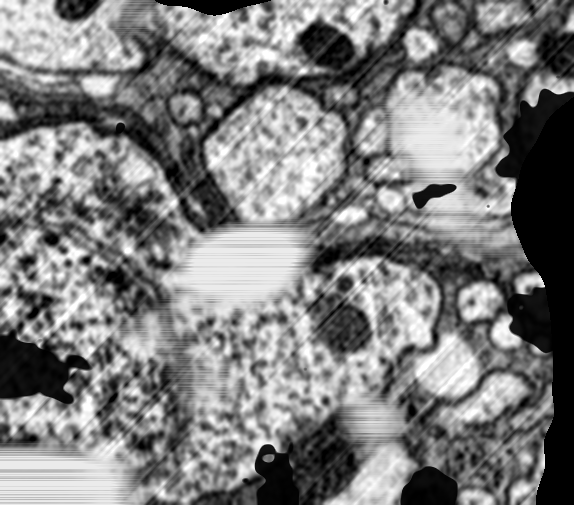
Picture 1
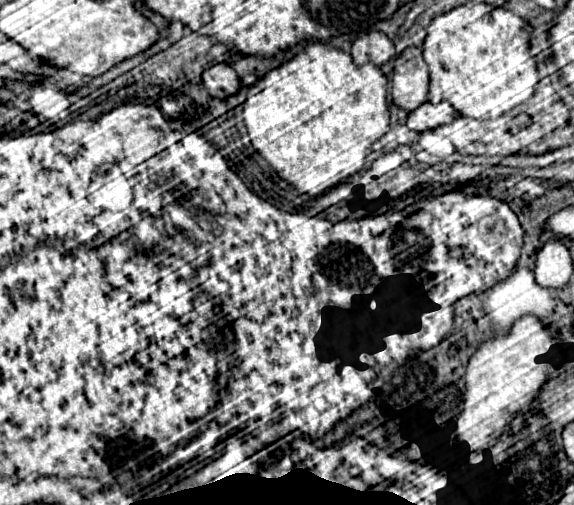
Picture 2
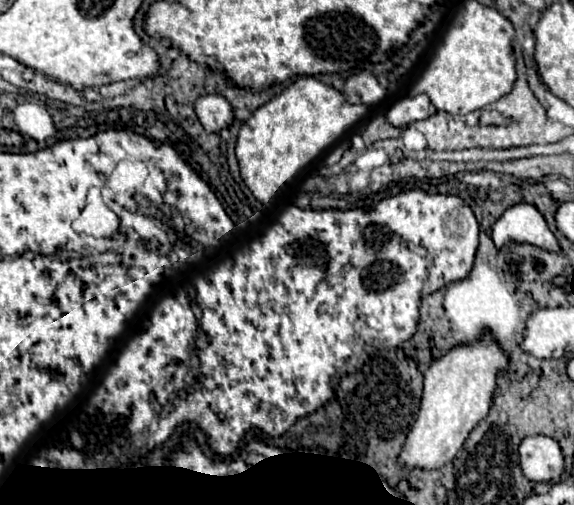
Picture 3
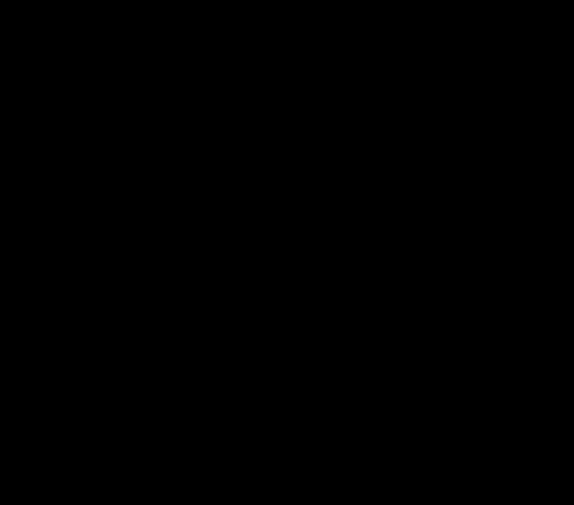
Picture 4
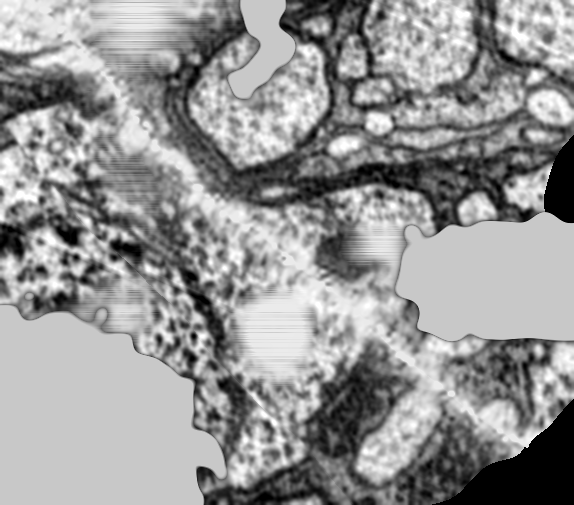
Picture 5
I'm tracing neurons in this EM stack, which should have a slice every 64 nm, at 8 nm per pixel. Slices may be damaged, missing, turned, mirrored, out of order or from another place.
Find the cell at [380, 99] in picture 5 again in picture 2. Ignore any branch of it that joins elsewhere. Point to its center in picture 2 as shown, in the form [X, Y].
[428, 117]

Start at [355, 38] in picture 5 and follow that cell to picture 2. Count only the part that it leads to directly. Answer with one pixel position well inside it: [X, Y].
[411, 73]

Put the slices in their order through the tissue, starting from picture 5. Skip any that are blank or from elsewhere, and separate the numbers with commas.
5, 1, 3, 2

